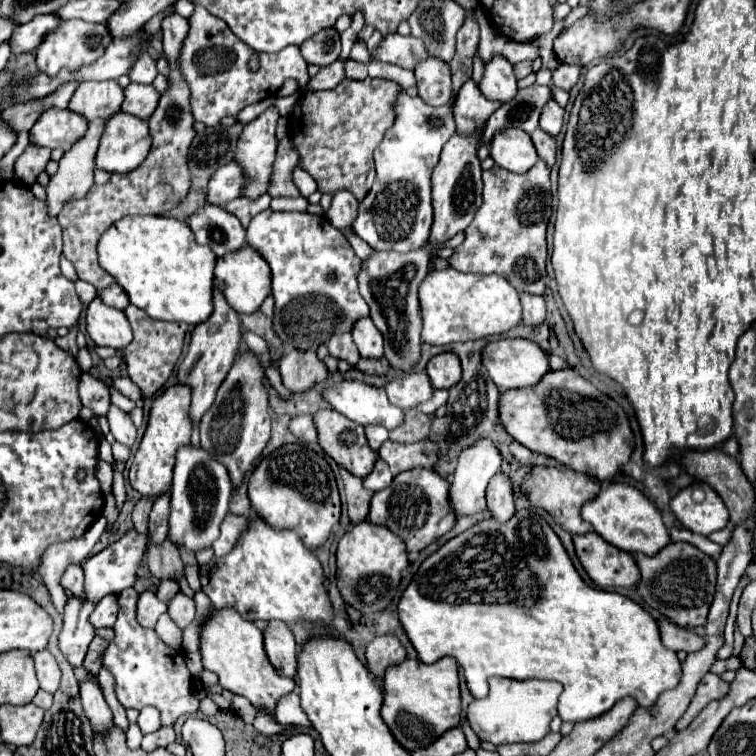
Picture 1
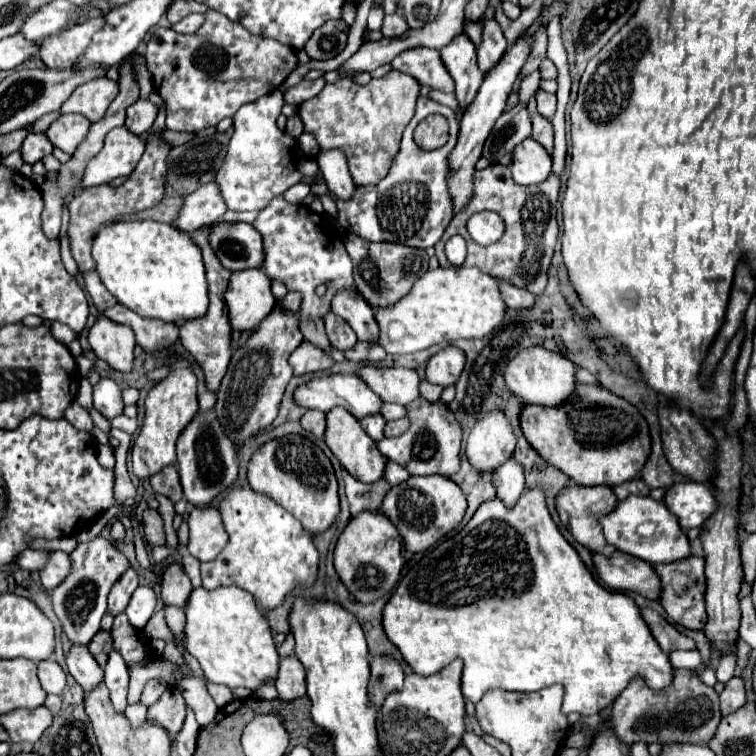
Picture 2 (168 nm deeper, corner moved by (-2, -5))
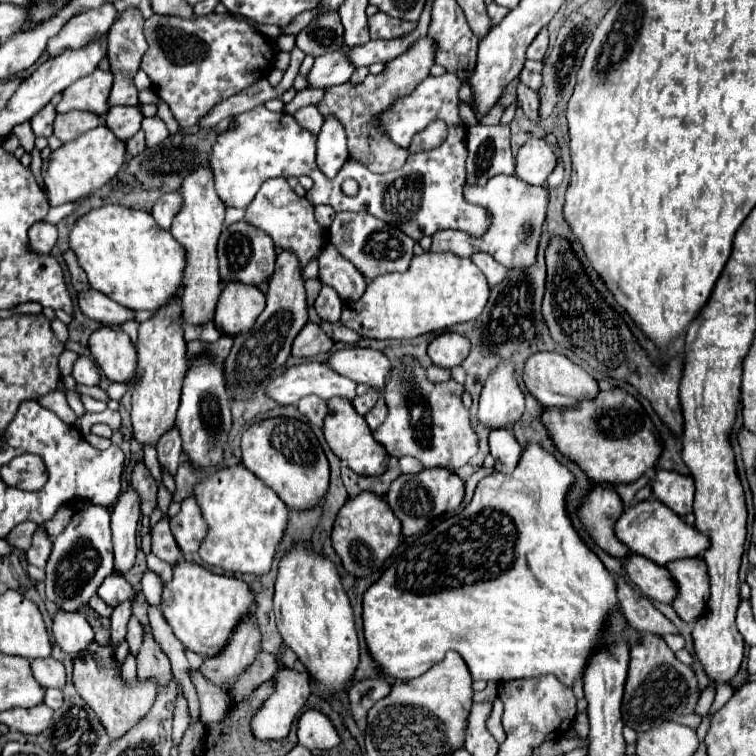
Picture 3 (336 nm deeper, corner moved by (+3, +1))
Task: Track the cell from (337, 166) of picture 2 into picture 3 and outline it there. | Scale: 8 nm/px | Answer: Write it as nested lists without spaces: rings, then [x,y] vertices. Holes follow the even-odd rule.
[[[327,115],[323,119],[323,127],[317,135],[317,165],[331,179],[347,161],[347,135],[343,125],[335,115]]]

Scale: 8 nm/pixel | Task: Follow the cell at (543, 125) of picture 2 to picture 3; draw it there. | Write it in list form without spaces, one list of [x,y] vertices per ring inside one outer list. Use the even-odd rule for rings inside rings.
[[[523,83],[517,85],[517,99],[519,99],[519,105],[523,109],[523,113],[531,119],[531,121],[537,121],[537,111],[539,111],[539,97],[533,89],[525,87]]]

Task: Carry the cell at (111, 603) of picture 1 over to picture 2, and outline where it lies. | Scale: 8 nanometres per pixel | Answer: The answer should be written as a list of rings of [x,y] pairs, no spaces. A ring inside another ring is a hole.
[[[128,569],[128,571],[120,577],[120,581],[116,583],[116,587],[112,587],[112,591],[110,591],[110,595],[108,595],[108,609],[106,609],[106,611],[108,611],[112,617],[124,613],[124,609],[128,607],[130,597],[132,597],[132,593],[134,593],[136,587],[138,587],[138,575],[136,575],[134,569]]]

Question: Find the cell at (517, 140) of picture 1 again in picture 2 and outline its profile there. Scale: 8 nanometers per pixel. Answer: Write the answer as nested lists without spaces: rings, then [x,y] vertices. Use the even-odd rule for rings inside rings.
[[[532,137],[524,139],[522,145],[518,145],[512,153],[510,171],[514,181],[520,185],[542,183],[550,175],[550,167],[552,167],[550,155]]]

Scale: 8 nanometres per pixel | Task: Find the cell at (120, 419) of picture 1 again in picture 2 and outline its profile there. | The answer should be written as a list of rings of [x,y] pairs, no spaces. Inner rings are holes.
[[[102,377],[92,391],[94,391],[94,409],[100,411],[106,419],[114,419],[124,413],[122,393],[116,381]]]

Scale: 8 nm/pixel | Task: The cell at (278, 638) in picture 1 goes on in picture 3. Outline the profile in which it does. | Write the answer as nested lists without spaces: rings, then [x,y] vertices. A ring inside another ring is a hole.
[[[295,669],[275,671],[273,677],[277,681],[277,689],[253,717],[251,731],[255,737],[277,741],[287,737],[297,713],[311,695],[311,687],[307,673],[299,673]]]

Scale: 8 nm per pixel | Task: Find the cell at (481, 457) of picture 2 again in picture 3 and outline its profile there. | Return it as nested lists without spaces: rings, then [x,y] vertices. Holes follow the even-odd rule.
[[[505,359],[487,377],[479,401],[479,419],[485,427],[513,427],[525,409],[525,395],[515,381],[515,363]]]

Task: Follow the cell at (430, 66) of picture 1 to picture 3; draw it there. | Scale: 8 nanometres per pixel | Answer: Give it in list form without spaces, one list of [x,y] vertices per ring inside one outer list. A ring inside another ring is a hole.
[[[431,1],[423,9],[423,13],[419,17],[419,25],[407,37],[403,37],[403,39],[389,39],[389,41],[369,41],[367,45],[361,45],[361,47],[347,47],[347,45],[343,45],[341,51],[347,55],[347,61],[353,67],[363,67],[363,65],[369,67],[371,63],[377,63],[377,61],[379,63],[387,63],[391,59],[399,57],[399,53],[405,53],[407,47],[413,41],[417,41],[419,37],[427,35],[429,17],[431,17]]]

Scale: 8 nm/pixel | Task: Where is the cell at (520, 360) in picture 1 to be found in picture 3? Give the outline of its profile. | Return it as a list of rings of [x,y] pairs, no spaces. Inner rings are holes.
[[[535,353],[531,359],[527,359],[523,381],[533,397],[545,407],[569,407],[575,401],[595,399],[599,395],[597,381],[579,365],[559,353]]]

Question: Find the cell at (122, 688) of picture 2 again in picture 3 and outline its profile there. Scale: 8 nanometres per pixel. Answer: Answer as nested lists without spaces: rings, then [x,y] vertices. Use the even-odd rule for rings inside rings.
[[[123,601],[113,609],[113,615],[111,615],[111,645],[113,647],[125,639],[129,615],[131,615],[131,601]]]

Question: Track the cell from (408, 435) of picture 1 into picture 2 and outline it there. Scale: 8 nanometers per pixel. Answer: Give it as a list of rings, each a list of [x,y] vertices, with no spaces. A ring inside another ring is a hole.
[[[408,417],[396,419],[396,421],[388,421],[386,427],[384,427],[384,435],[386,435],[386,437],[398,437],[398,435],[402,435],[408,427],[410,427],[410,419],[408,419]]]

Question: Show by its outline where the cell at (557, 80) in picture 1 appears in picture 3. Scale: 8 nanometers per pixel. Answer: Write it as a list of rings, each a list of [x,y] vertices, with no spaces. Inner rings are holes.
[[[547,27],[541,29],[541,33],[533,39],[533,43],[529,45],[527,49],[527,59],[537,59],[537,61],[543,61],[545,53],[547,53],[547,45],[549,45],[549,31]]]

